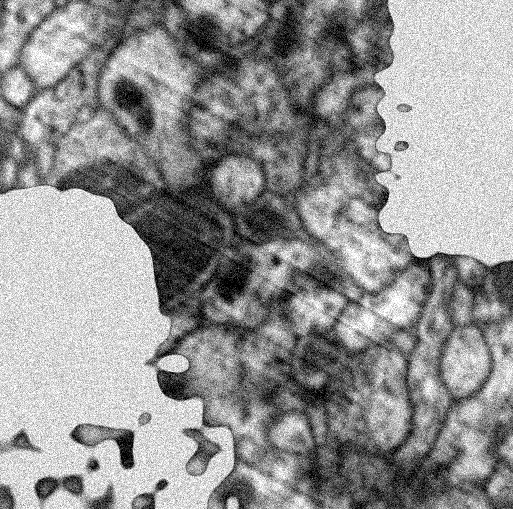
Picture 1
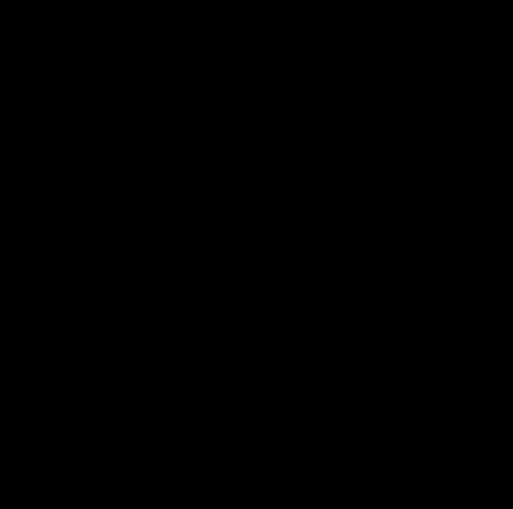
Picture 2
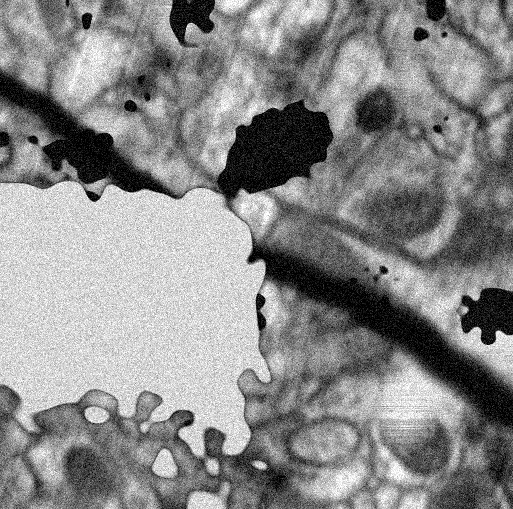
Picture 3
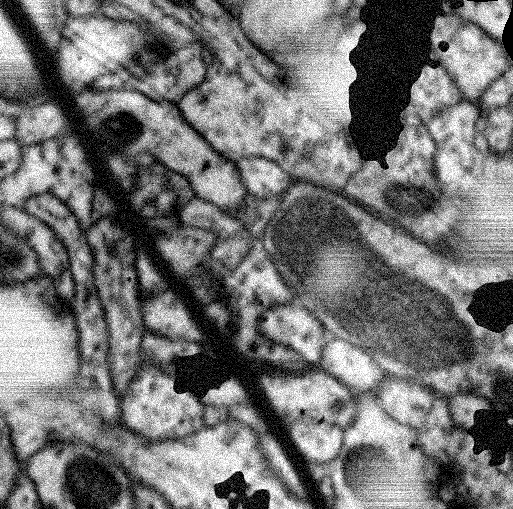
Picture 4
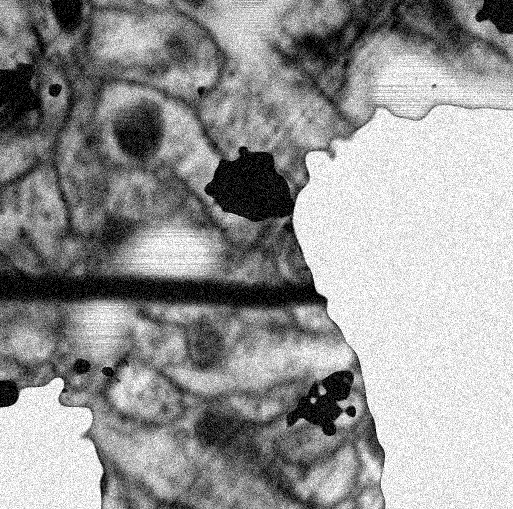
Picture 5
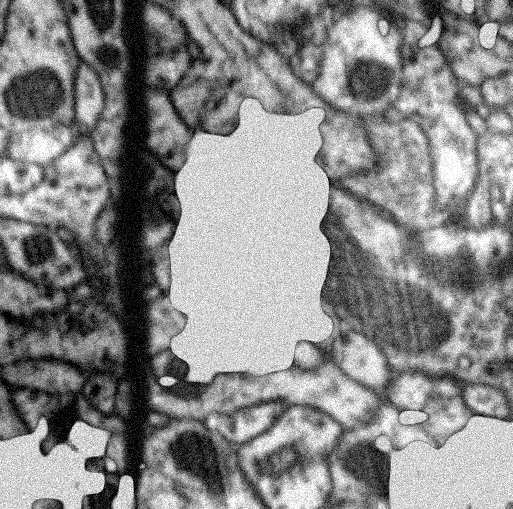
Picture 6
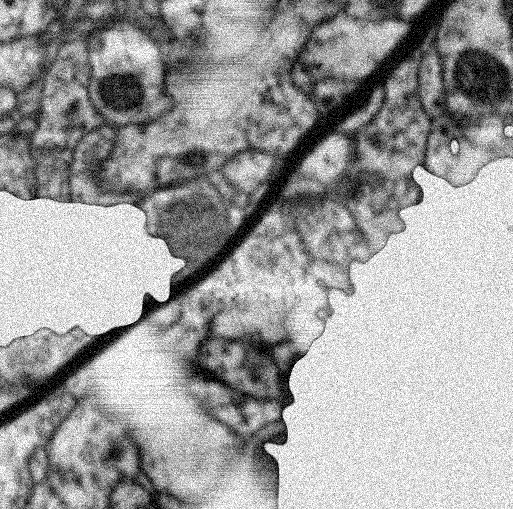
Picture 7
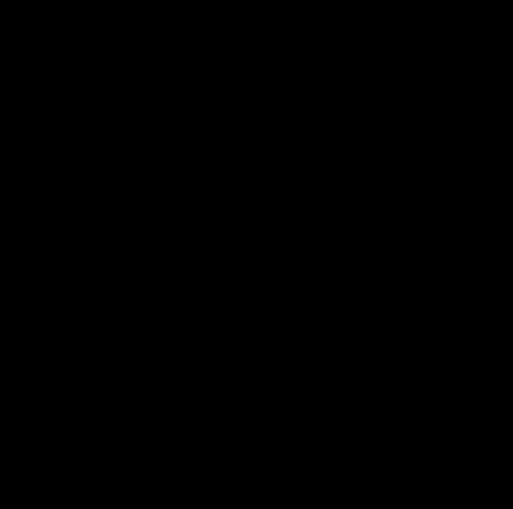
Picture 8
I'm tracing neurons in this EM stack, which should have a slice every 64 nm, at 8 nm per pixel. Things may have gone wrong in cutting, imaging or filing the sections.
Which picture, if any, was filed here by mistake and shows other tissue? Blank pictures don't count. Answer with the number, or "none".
none

